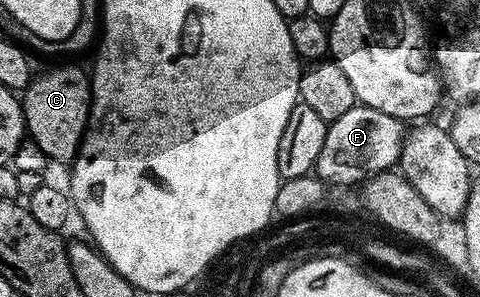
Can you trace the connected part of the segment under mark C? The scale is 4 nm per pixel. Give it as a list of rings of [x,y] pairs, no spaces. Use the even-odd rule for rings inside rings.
[[[62,66],[33,79],[20,98],[26,117],[26,134],[36,143],[51,163],[73,163],[90,118],[90,78],[78,66]]]

